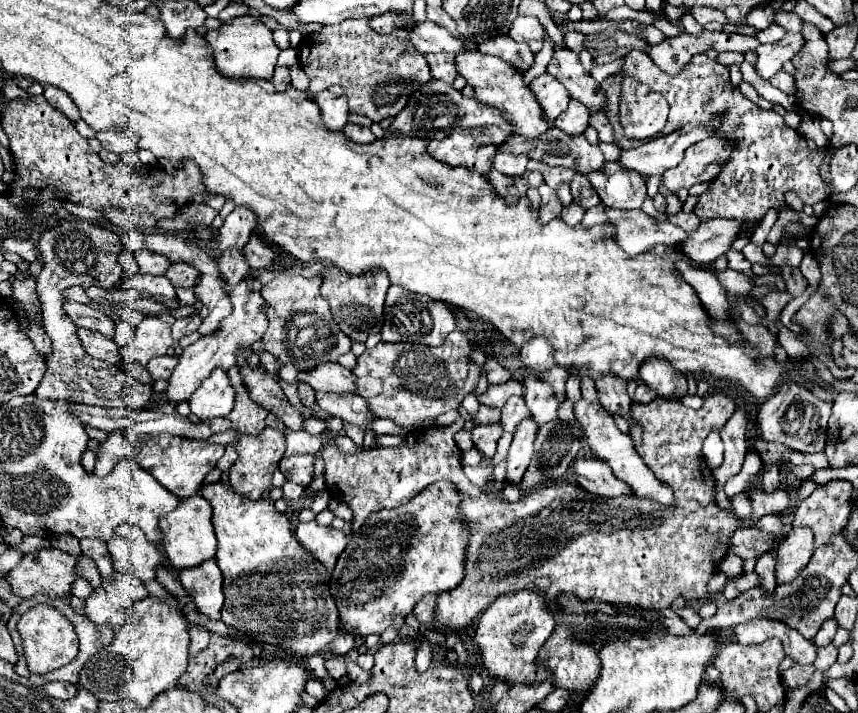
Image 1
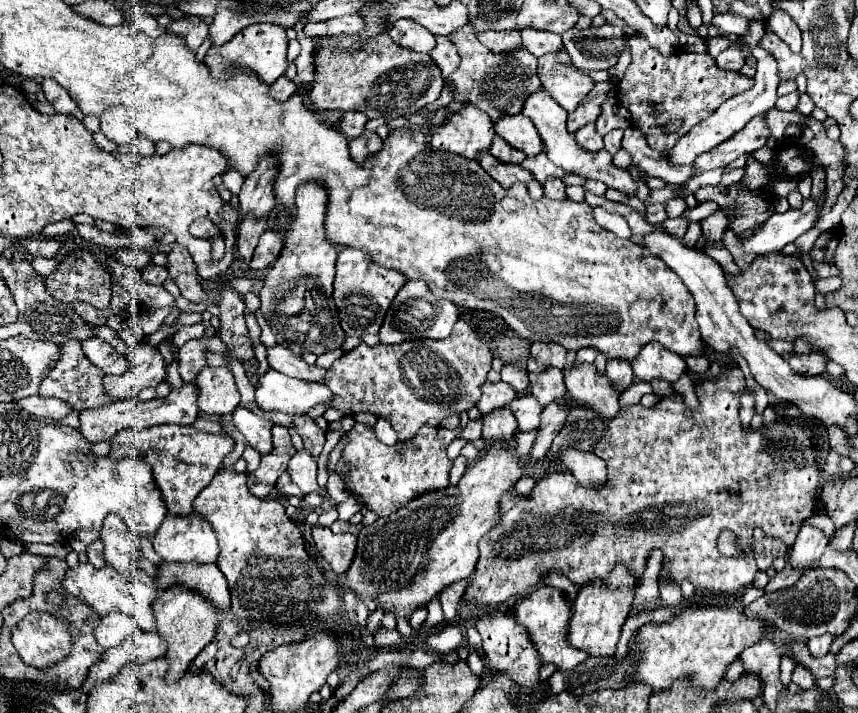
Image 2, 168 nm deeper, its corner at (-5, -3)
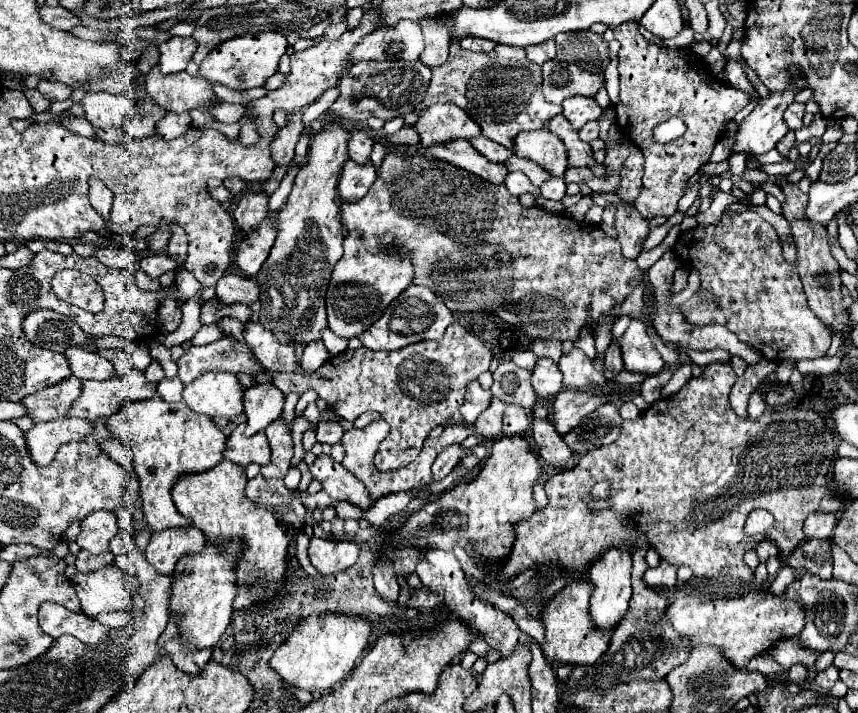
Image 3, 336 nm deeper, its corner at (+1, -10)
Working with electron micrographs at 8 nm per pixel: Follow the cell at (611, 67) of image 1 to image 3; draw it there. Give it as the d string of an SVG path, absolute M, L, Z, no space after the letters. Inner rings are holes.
M576 95L576 97L572 97L572 99L566 99L566 101L562 103L562 107L564 107L564 113L562 113L562 115L564 115L576 129L584 127L584 123L594 121L594 119L598 119L598 117L602 115L602 109L600 109L600 105L596 103L594 97Z

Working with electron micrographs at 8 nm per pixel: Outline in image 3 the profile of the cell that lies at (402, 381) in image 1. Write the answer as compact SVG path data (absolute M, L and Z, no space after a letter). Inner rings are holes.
M452 323L440 341L418 341L398 351L370 351L360 347L356 351L344 351L342 355L330 357L314 375L312 389L326 401L326 405L342 419L354 421L366 411L376 411L390 425L388 437L380 443L376 451L376 469L392 471L412 463L420 451L428 433L438 425L448 425L454 411L460 409L464 401L464 391L468 381L478 379L480 373L488 371L492 353L490 349L474 335L470 335L460 323Z

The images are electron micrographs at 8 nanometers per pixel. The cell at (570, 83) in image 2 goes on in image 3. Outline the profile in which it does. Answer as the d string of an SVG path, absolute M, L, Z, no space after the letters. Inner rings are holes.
M560 59L544 63L542 73L544 73L544 97L556 105L562 105L564 99L574 95L594 97L598 89L604 85L602 73L584 71L576 63L566 63Z

